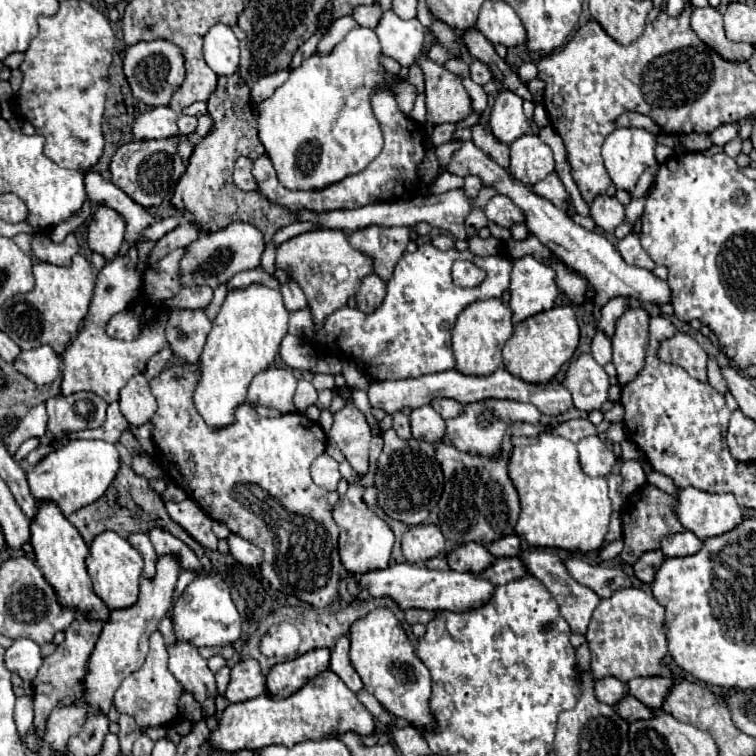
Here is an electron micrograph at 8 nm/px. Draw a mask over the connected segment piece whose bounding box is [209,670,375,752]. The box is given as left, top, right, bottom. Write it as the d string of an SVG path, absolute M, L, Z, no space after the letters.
M331 670L321 672L311 678L301 690L291 694L289 698L275 700L269 694L261 694L253 700L229 704L221 718L217 730L211 732L209 744L213 750L223 752L239 752L239 750L259 750L271 744L281 744L285 748L293 748L297 742L305 740L325 740L337 734L355 732L359 736L371 736L375 732L373 716L361 706L355 692L351 692L337 674Z

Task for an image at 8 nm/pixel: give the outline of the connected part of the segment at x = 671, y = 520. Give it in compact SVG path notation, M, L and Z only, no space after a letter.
M645 484L641 490L633 492L623 510L621 510L621 520L623 520L623 542L625 548L621 552L621 558L627 564L635 564L637 558L649 550L657 550L659 542L663 536L667 534L675 534L675 532L683 532L685 528L681 526L681 522L677 520L677 516L673 514L673 506L675 506L675 498L671 494L665 494L661 490L657 490L651 484Z

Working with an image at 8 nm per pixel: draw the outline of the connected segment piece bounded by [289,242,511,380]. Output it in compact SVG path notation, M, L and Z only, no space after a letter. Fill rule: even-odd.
M431 242L419 244L417 252L405 252L397 262L391 280L387 282L387 296L383 304L365 314L359 308L343 306L329 314L321 328L315 328L311 318L311 308L291 312L289 334L311 344L319 354L349 356L353 362L371 378L371 380L401 380L417 378L423 374L435 374L455 368L455 356L451 350L451 330L457 320L457 314L475 300L503 296L509 288L511 262L505 256L479 258L469 250L457 252L437 250ZM455 260L469 260L473 264L483 264L487 274L481 286L461 288L453 284L451 266Z

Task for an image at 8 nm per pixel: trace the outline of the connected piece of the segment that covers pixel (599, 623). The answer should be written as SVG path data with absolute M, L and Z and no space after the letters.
M625 588L601 600L585 636L591 650L591 672L595 680L613 676L621 682L629 682L639 676L671 676L671 668L663 664L663 658L669 654L665 606L659 604L653 594L639 588Z

